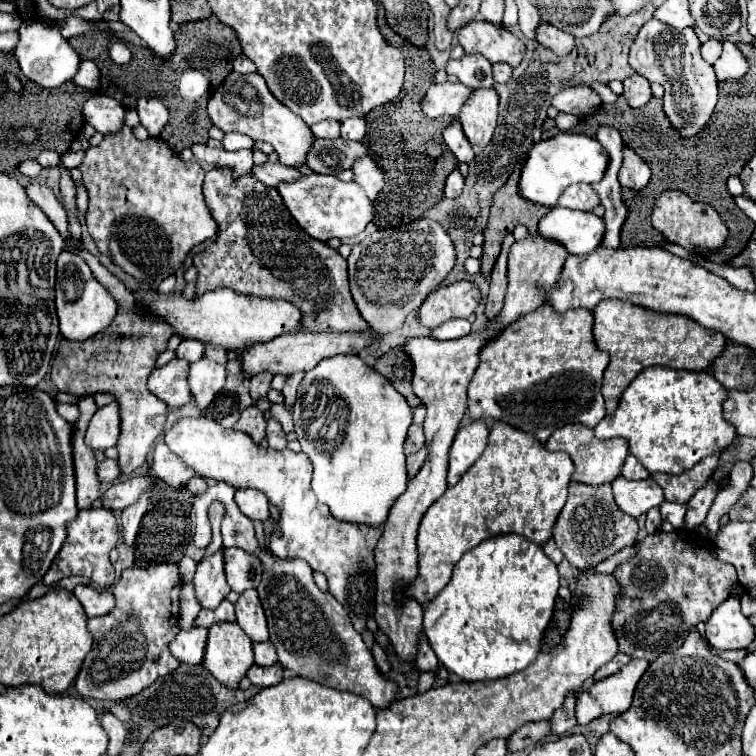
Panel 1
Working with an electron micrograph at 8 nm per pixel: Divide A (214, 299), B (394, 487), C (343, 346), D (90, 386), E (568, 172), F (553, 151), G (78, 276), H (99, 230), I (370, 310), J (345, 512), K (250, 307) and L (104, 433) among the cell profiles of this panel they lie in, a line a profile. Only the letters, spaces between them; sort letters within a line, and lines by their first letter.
A K
B J
C
D
E F
G
H
I
L

